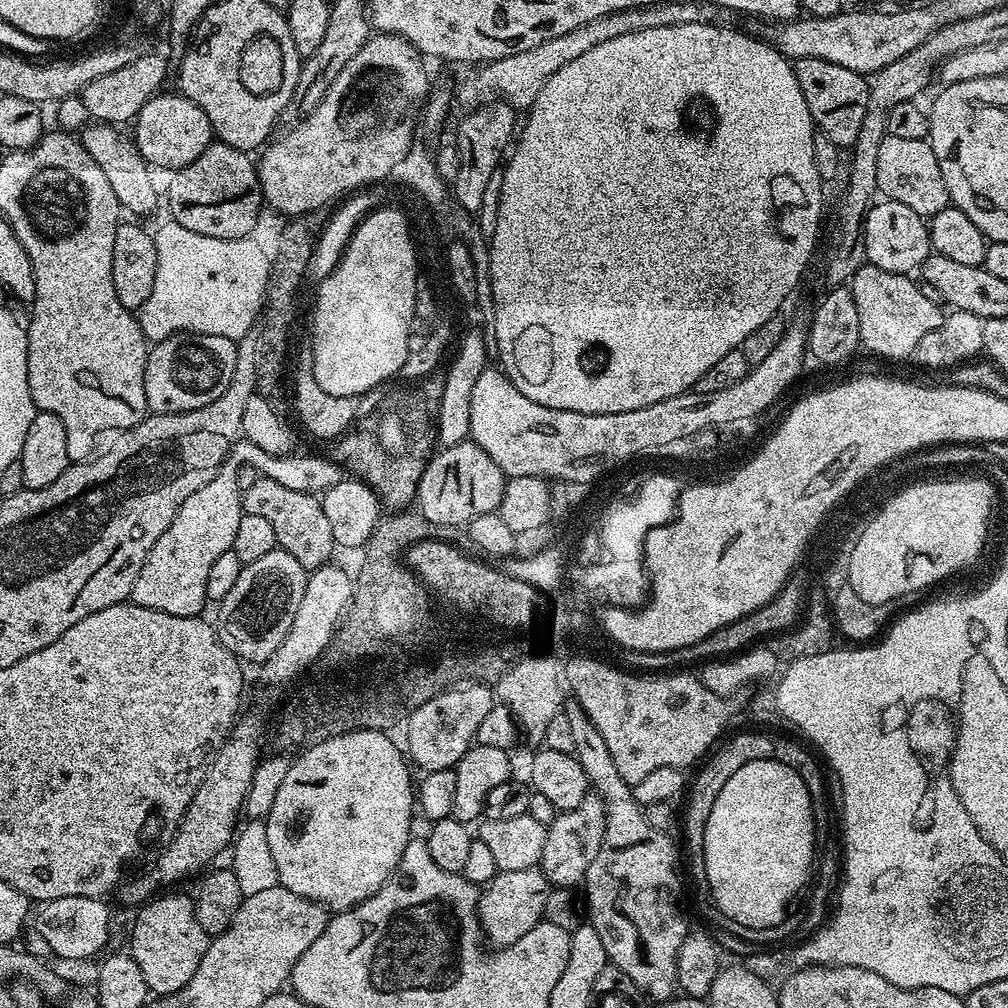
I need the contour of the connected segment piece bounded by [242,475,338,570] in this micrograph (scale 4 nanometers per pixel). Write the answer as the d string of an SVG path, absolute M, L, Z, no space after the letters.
M261 475L250 486L250 490L242 493L242 508L244 512L259 514L274 530L277 545L284 551L294 554L298 562L306 570L321 568L333 559L332 551L337 551L338 545L334 542L334 533L330 531L330 521L326 519L326 510L322 510L322 499L319 495L310 492L299 492L292 488L291 483L282 482L280 478L268 478Z

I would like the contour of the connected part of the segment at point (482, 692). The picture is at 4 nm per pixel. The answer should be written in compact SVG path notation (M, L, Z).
M467 683L451 688L447 692L438 693L424 705L409 712L406 719L406 727L408 726L406 752L411 763L417 769L422 768L425 773L455 769L462 754L466 754L472 747L478 725L482 718L486 718L486 714L490 714L493 703L494 692L491 687Z

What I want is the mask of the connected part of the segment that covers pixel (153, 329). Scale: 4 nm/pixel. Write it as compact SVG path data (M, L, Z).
M167 222L160 229L155 229L156 237L156 253L158 254L158 274L154 274L154 290L150 290L150 298L146 298L146 302L138 309L138 319L140 321L140 329L144 331L144 338L149 342L165 340L168 336L177 334L214 334L222 338L230 338L233 342L237 342L250 330L255 323L257 316L264 306L265 296L270 292L268 284L268 273L270 269L270 258L266 254L262 254L261 249L256 242L250 238L206 238L206 234L194 234L194 230L186 230L186 226L175 222Z

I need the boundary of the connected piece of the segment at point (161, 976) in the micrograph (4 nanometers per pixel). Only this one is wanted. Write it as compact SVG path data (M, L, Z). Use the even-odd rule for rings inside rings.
M180 892L164 895L149 899L139 909L130 933L130 955L134 962L138 962L142 978L146 978L149 993L156 995L157 992L160 996L171 998L187 986L190 978L194 978L194 970L198 970L198 962L202 962L202 954L206 954L210 938L206 930L198 926L196 905L191 895L183 896Z

